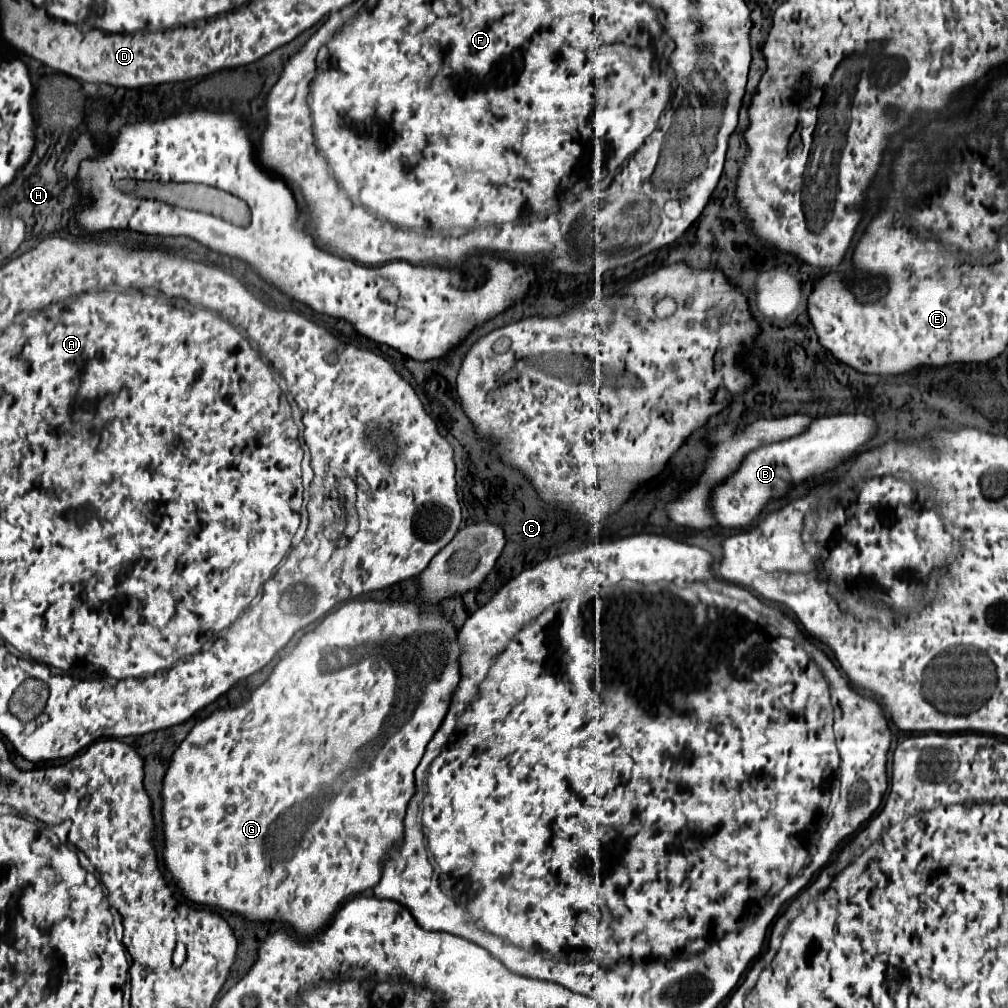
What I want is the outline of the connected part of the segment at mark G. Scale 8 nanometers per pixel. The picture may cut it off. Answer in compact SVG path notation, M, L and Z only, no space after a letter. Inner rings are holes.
M353 599L341 605L337 611L329 613L315 629L299 630L304 633L295 649L273 667L269 679L253 691L251 699L237 707L213 711L209 717L199 721L175 749L161 787L161 821L163 863L173 883L187 901L201 907L237 913L247 921L281 921L289 925L289 929L297 937L309 937L329 923L329 919L345 899L375 887L383 871L381 857L385 859L389 851L393 851L393 847L401 845L403 817L411 797L415 795L413 773L433 733L441 727L441 721L445 719L451 705L451 697L459 687L459 655L463 653L463 645L457 639L453 619L445 611L423 611L415 601ZM417 685L421 685L421 693L415 691Z

